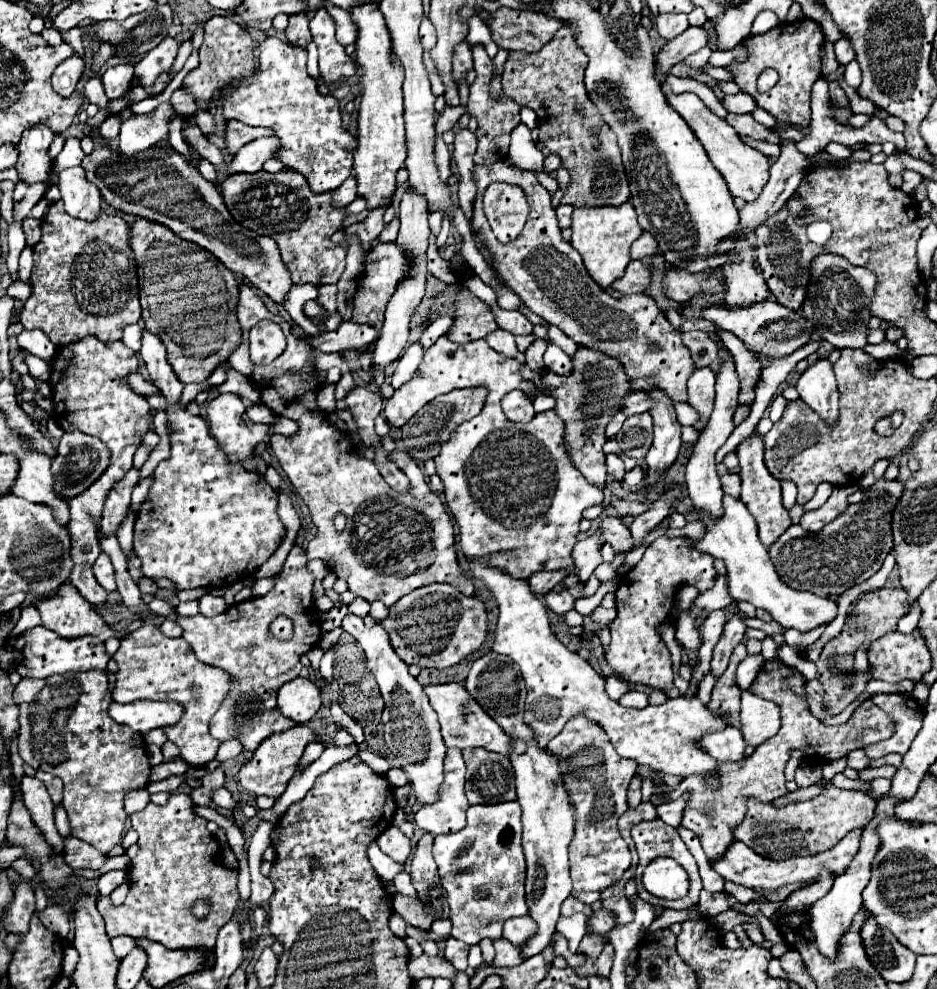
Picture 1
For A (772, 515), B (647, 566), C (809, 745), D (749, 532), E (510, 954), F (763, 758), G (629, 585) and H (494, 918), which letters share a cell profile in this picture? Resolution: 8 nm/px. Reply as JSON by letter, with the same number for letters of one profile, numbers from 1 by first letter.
{"A":1,"B":2,"C":3,"D":4,"E":5,"F":3,"G":2,"H":6}

